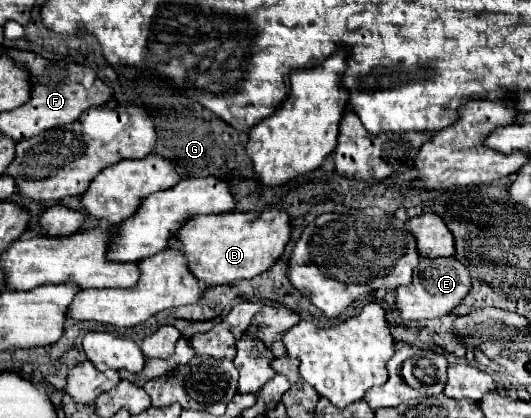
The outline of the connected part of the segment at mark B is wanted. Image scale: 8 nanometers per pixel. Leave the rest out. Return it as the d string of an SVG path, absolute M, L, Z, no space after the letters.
M281 210L203 214L187 220L171 238L169 248L181 252L187 258L189 270L199 282L205 282L205 286L219 286L253 278L269 270L283 254L289 232L289 216Z

